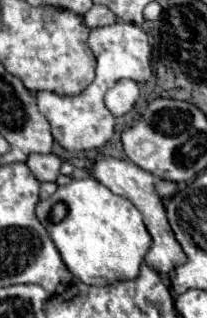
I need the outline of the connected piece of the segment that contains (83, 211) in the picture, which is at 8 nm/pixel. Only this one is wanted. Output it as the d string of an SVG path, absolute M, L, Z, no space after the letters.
M93 177L71 179L49 199L39 201L35 215L47 229L69 273L87 285L133 279L147 255L147 247L151 247L151 235L147 235L147 227L137 207L111 193Z

